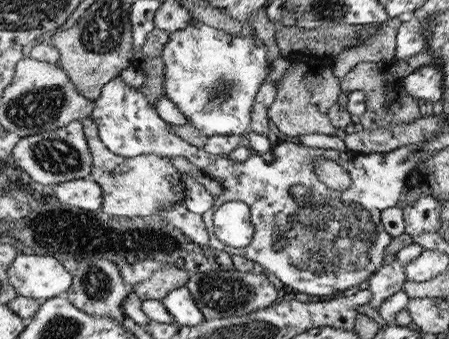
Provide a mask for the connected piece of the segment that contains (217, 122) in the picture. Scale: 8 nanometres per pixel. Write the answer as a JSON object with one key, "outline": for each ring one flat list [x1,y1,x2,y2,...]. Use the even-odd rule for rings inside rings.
{"outline":[[196,17,188,28,171,33,166,45,165,89,191,119,190,125,209,137,243,134,250,128,250,108,269,73,266,47,255,36,238,36]]}

